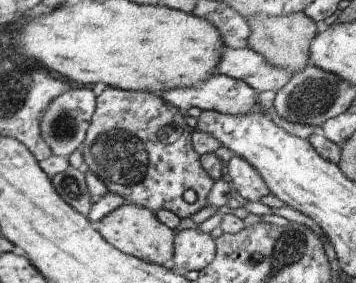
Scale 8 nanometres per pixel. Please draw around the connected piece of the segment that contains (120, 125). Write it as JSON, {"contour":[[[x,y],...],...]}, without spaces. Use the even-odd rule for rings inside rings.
{"contour":[[[108,87],[97,97],[91,124],[81,145],[84,168],[92,170],[106,185],[107,191],[121,195],[126,204],[136,204],[153,212],[170,210],[184,219],[207,206],[207,199],[218,181],[201,166],[201,155],[193,148],[192,134],[193,129],[186,125],[178,108],[158,97],[158,93]],[[186,189],[194,189],[197,193],[194,203],[187,203],[182,198]]]}

